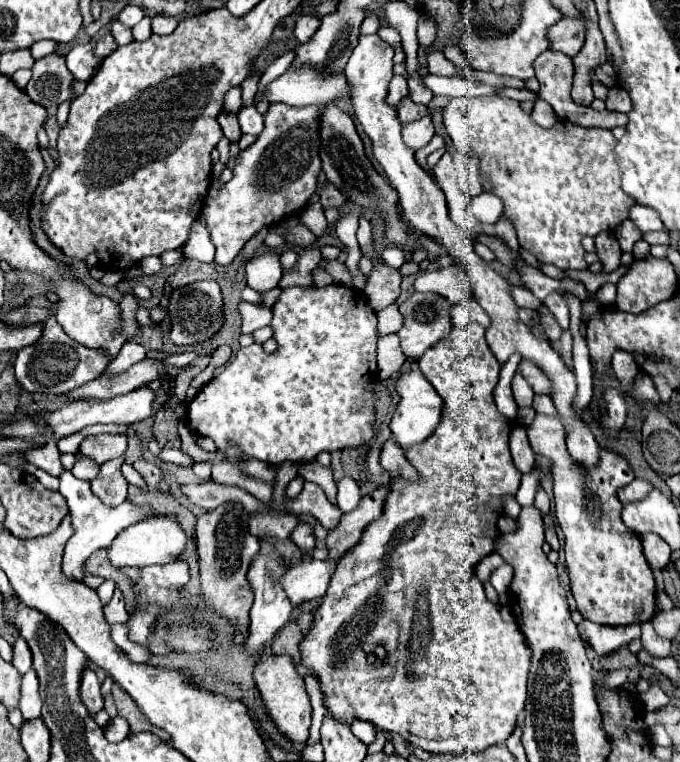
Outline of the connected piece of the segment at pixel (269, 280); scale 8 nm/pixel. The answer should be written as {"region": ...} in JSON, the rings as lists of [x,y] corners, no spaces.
{"region":[[[268,251],[268,253],[256,255],[246,263],[248,287],[252,287],[258,293],[264,293],[276,287],[280,283],[280,277],[282,277],[282,269],[278,261],[278,253]]]}

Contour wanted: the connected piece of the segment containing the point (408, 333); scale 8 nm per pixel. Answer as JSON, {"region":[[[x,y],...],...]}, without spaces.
{"region":[[[414,293],[412,297],[408,297],[400,305],[400,313],[404,315],[404,327],[398,331],[398,337],[400,337],[400,347],[402,347],[406,357],[414,357],[416,359],[428,347],[434,347],[436,343],[446,339],[446,335],[452,329],[450,307],[452,307],[452,303],[446,297],[436,295],[436,293]]]}

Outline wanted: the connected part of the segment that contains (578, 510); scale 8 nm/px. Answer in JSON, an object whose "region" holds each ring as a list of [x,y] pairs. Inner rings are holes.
{"region":[[[536,415],[534,423],[526,429],[528,441],[534,453],[552,459],[552,479],[554,479],[554,503],[556,503],[556,521],[564,533],[564,551],[566,551],[566,567],[570,577],[572,595],[576,599],[578,611],[584,619],[592,619],[594,623],[602,625],[630,625],[630,623],[644,623],[650,621],[656,613],[654,609],[654,577],[642,553],[640,539],[622,527],[620,511],[622,503],[616,497],[616,491],[634,479],[634,471],[622,455],[600,447],[600,461],[594,467],[582,467],[574,459],[570,459],[562,423],[558,417],[552,415]]]}

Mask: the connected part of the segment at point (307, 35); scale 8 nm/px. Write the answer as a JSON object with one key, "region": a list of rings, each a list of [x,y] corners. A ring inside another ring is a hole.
{"region":[[[300,15],[296,17],[296,29],[294,29],[294,35],[300,43],[306,43],[312,39],[312,35],[318,31],[320,27],[320,19],[318,17],[306,17],[306,15]]]}

